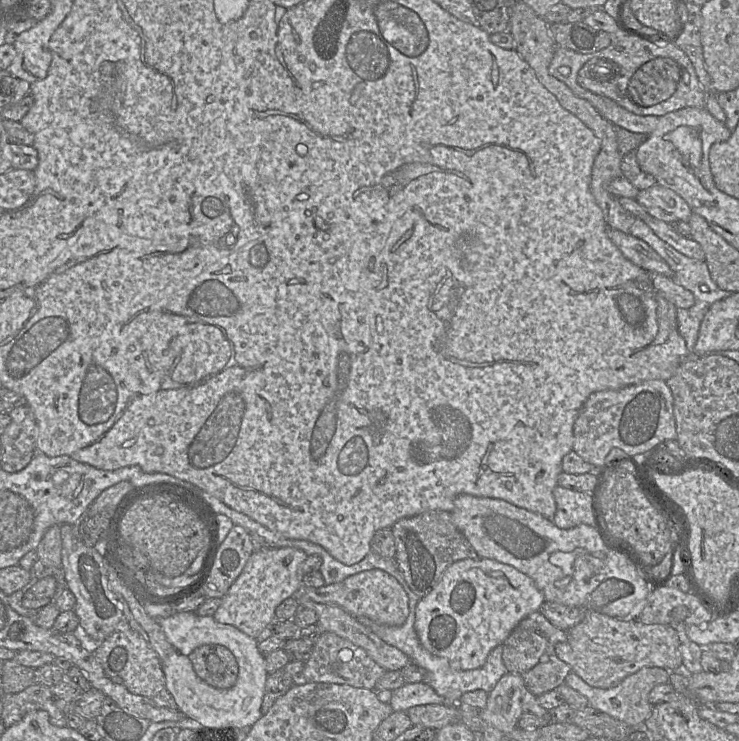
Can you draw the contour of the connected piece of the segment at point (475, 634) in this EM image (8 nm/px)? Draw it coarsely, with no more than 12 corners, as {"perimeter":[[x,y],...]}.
{"perimeter":[[452,563],[415,631],[452,668],[482,667],[545,596],[515,567]]}

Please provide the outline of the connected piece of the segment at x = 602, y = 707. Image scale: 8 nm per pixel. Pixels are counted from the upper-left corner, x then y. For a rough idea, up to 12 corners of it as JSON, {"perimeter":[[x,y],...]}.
{"perimeter":[[646,667],[617,686],[588,685],[574,672],[564,684],[589,706],[628,725],[643,725],[657,685],[670,671]]}

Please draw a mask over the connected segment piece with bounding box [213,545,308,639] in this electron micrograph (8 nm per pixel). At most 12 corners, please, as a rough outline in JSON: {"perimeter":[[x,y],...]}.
{"perimeter":[[266,545],[213,614],[257,639],[302,589],[307,554]]}

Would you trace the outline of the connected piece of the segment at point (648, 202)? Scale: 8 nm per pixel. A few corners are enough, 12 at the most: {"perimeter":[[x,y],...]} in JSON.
{"perimeter":[[659,184],[635,200],[668,224],[689,222],[693,213],[681,196]]}

